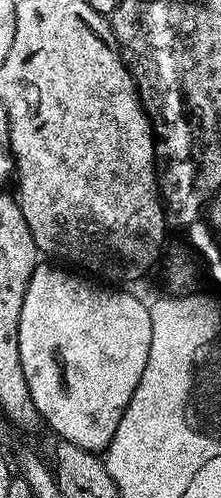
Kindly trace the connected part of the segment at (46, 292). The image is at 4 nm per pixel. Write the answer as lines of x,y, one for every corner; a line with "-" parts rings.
45,264
37,265
36,270
30,276
30,284
26,288
26,296
22,300
22,316
18,320
18,352
20,353
20,359
22,360
22,372
26,376
26,384
30,388
30,396
34,400
34,408
38,408
38,412
40,413
41,419
46,423
48,422
48,426
53,430
57,435
55,436
57,439
63,440
65,442
69,442
70,444
74,444
78,448
82,448
83,450
90,450
93,452
104,452
107,451
108,445
114,440
114,432
118,432
118,424
122,424
122,416
126,412
126,404
130,404
130,396
134,396
134,388
138,388
138,380
142,380
142,372
146,368
146,360
150,356
150,340
152,339
152,325
150,324
150,306
146,301
143,302
140,298
135,298
132,294
127,294
127,289
124,288
108,288
112,290
99,290
96,286
91,286
88,281
83,277
77,276
75,273
69,272
67,269
61,268
56,264
48,264
52,266
44,266

